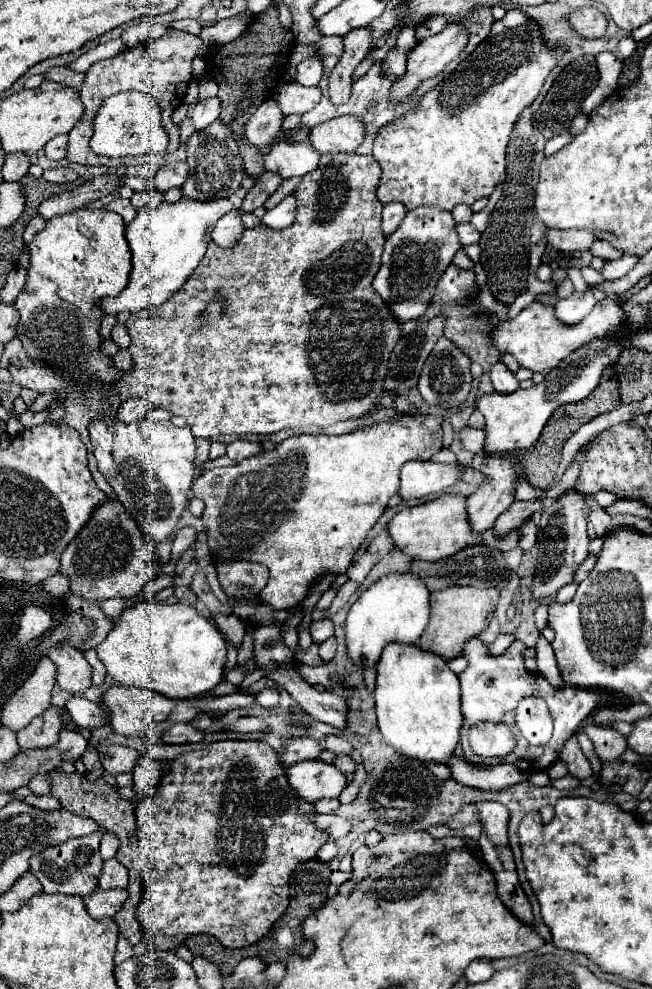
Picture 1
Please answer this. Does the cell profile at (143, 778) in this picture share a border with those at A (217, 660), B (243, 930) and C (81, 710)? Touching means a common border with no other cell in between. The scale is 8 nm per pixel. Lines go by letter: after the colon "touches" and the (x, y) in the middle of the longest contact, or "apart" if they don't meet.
A: apart
B: touches (151, 793)
C: apart

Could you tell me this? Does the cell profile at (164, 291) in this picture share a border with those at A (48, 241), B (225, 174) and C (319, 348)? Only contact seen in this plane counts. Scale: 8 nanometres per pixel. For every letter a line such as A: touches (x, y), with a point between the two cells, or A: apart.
A: touches (128, 278)
B: touches (204, 201)
C: touches (181, 287)

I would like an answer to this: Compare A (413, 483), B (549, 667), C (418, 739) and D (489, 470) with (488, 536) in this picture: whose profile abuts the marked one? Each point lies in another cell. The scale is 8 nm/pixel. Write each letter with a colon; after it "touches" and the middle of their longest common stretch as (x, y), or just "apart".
A: touches (440, 493)
B: apart
C: apart
D: touches (468, 522)

